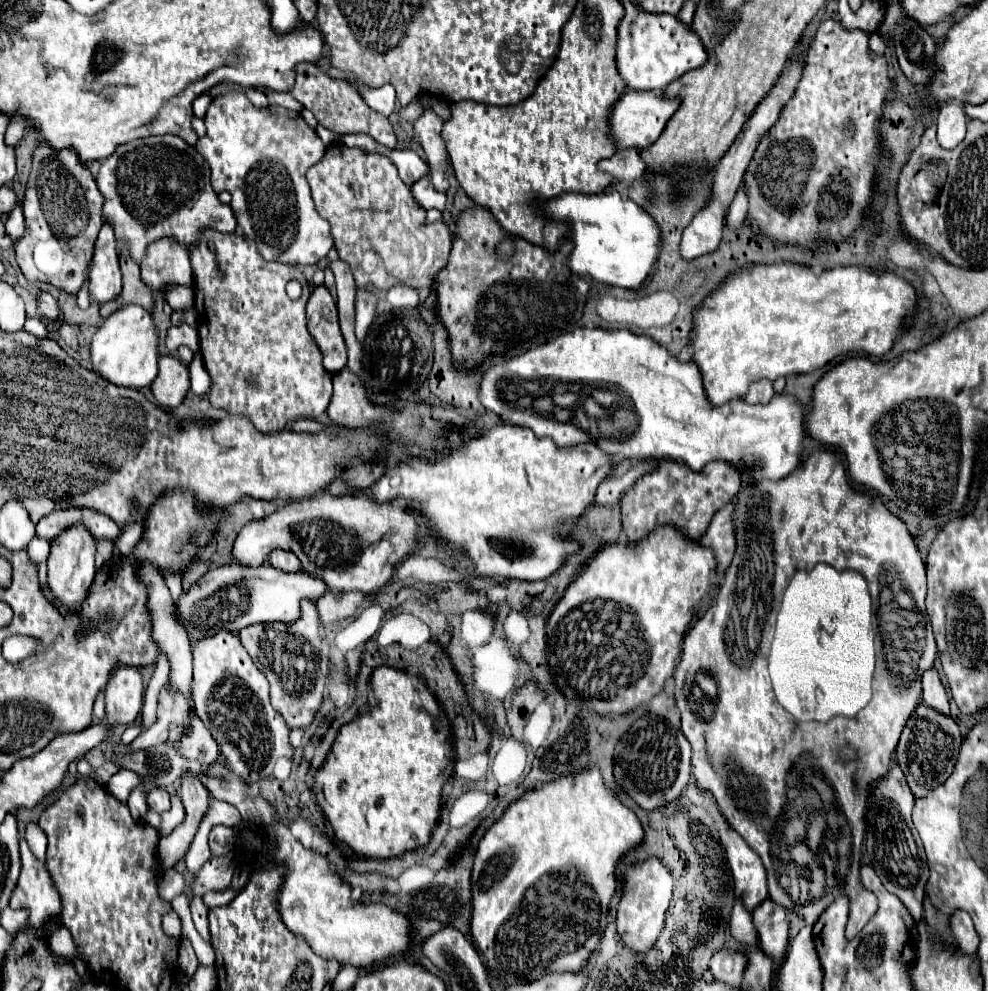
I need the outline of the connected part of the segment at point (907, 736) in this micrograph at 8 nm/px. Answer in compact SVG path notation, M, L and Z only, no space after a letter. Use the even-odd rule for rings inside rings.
M925 704L917 706L897 746L897 764L901 764L901 770L915 798L921 798L927 794L929 782L937 786L941 784L941 778L949 778L961 750L961 742L963 742L963 736L959 732L959 726L953 722L953 718L937 714L935 710L929 710ZM927 778L933 778L933 780L927 780Z

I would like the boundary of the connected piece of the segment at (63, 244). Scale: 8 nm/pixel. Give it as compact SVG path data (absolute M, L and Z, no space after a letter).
M39 142L33 148L33 168L21 206L27 232L15 244L15 252L23 276L29 282L47 282L69 294L79 292L89 276L89 262L103 224L103 194L77 150L53 152L51 146Z

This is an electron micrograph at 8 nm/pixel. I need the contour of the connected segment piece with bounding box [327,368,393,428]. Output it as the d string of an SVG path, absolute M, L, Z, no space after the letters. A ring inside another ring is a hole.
M349 368L333 374L333 398L327 406L327 416L339 424L349 428L373 426L381 416L391 416L389 408L370 401L363 380L353 374Z

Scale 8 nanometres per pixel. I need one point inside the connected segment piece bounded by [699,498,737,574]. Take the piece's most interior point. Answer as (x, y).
(721, 535)

